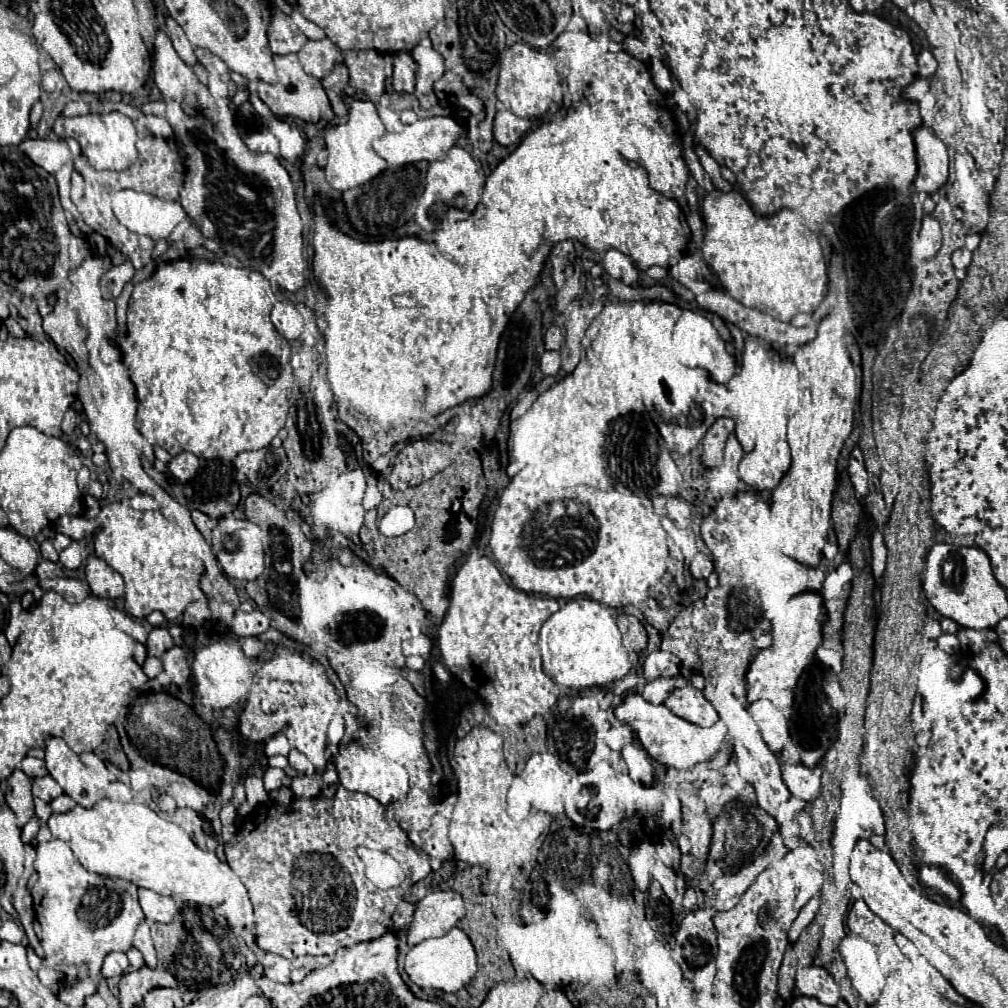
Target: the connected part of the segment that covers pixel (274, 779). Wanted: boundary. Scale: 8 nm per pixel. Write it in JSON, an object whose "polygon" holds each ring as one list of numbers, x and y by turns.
{"polygon":[[267,769,265,777,263,777,265,789,267,789,267,791,277,791,277,789,281,789,281,787,283,787,283,777,285,777,283,769]]}

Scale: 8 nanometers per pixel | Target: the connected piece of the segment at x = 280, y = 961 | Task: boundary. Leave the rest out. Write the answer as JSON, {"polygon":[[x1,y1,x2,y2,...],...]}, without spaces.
{"polygon":[[267,953,267,955,261,957,259,963,261,963,263,969,265,969,265,977,269,977,271,981,277,981,277,983,289,983,291,961]]}

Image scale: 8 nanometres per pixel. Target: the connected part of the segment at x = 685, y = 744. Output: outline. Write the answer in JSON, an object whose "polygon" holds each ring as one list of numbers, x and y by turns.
{"polygon":[[637,693,627,695,627,699,615,709,615,715,637,733,643,749,649,753,651,759,673,769,691,769,699,763,705,763,721,747,727,735,727,727,723,723,709,729,691,725,685,719,675,717,665,705,653,705]]}

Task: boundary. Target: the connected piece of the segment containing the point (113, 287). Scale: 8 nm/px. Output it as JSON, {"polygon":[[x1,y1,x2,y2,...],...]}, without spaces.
{"polygon":[[129,261,111,267,111,269,103,275,103,281,101,281,103,291,105,291,105,297,111,297,111,299,121,297,125,285,131,283,133,275,135,275,135,269,133,269,133,265,129,265]]}

